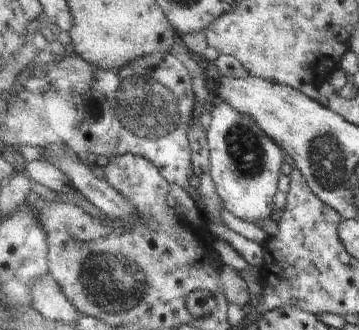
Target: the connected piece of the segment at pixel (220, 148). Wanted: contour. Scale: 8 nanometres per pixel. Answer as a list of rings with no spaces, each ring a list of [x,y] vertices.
[[[214,99],[213,103],[211,104],[211,112],[212,112],[212,123],[211,126],[207,130],[208,134],[208,143],[210,148],[210,161],[211,161],[211,176],[213,177],[213,180],[216,184],[217,192],[219,193],[219,196],[222,198],[223,205],[225,208],[237,216],[238,218],[251,222],[255,226],[255,222],[257,220],[265,220],[265,218],[269,218],[271,214],[273,214],[273,208],[275,206],[275,202],[273,202],[273,198],[275,198],[275,194],[279,192],[279,188],[277,188],[277,184],[279,184],[279,178],[281,178],[281,166],[283,166],[283,162],[288,161],[287,154],[283,154],[283,149],[276,143],[275,140],[273,140],[272,137],[268,135],[262,129],[258,122],[256,120],[253,120],[253,117],[249,117],[246,114],[241,114],[233,105],[231,105],[228,102],[225,102],[223,100]]]

